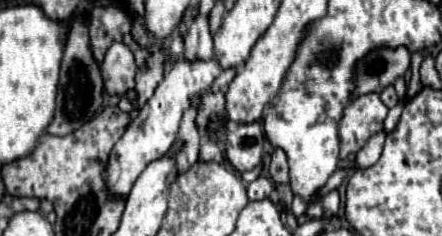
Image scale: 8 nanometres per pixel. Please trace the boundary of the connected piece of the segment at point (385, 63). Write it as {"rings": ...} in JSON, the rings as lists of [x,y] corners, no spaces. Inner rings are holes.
{"rings":[[[387,46],[371,50],[355,66],[353,96],[357,98],[371,92],[381,94],[381,90],[391,86],[399,76],[403,76],[409,66],[411,56],[405,46],[397,46],[397,50],[389,50]]]}

